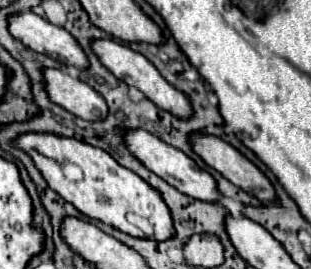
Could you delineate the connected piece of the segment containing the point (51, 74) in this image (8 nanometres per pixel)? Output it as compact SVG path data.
M59 69L43 71L45 89L53 103L65 107L73 115L85 121L103 121L109 113L109 107L101 93L81 79L75 79Z

